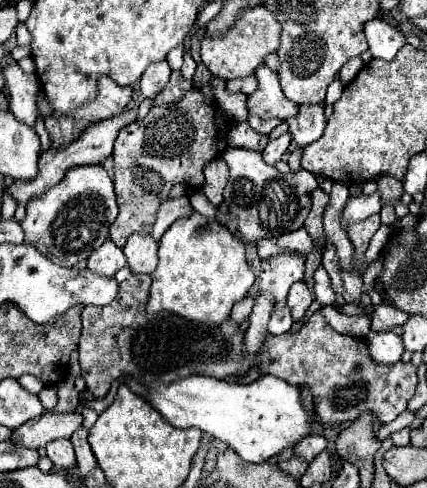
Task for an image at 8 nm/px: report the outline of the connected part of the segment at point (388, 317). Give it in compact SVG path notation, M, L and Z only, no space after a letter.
M381 303L379 307L375 307L371 315L371 329L377 333L385 333L385 331L391 331L393 327L401 327L407 319L409 315L405 311L399 311L393 305Z

